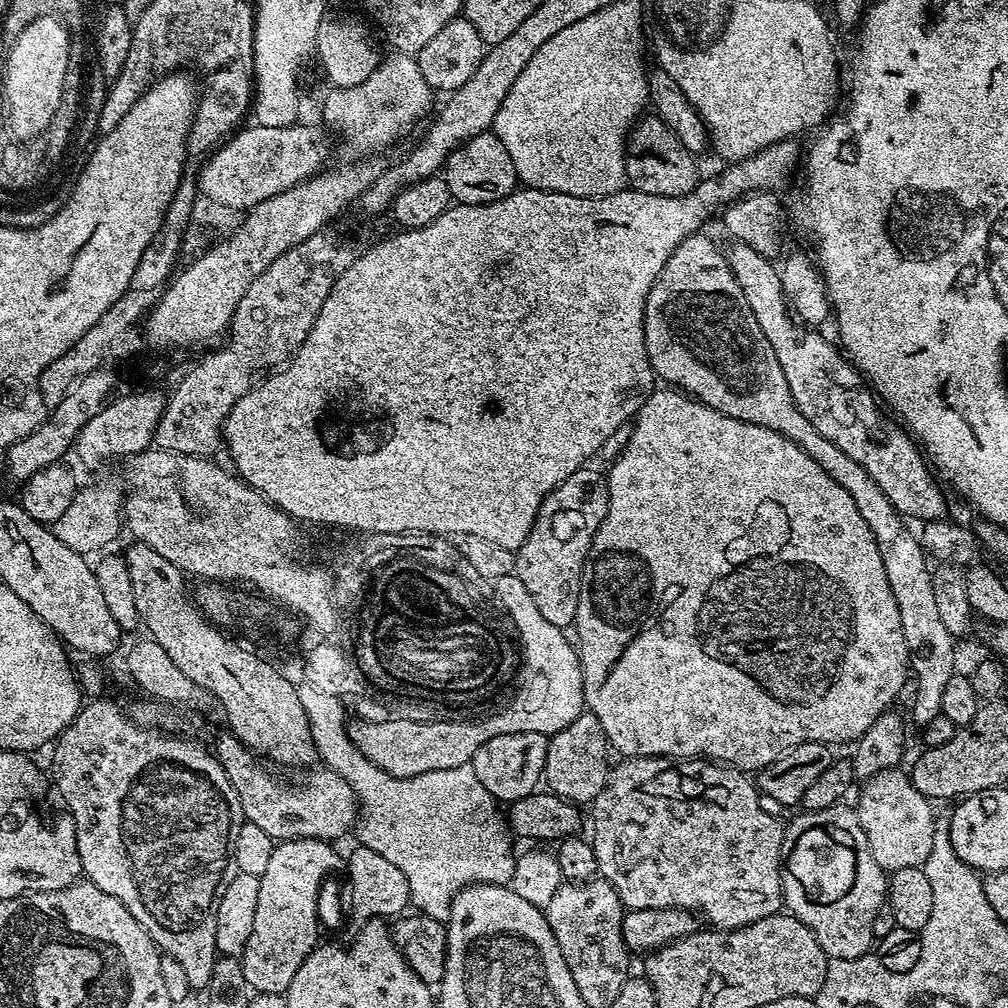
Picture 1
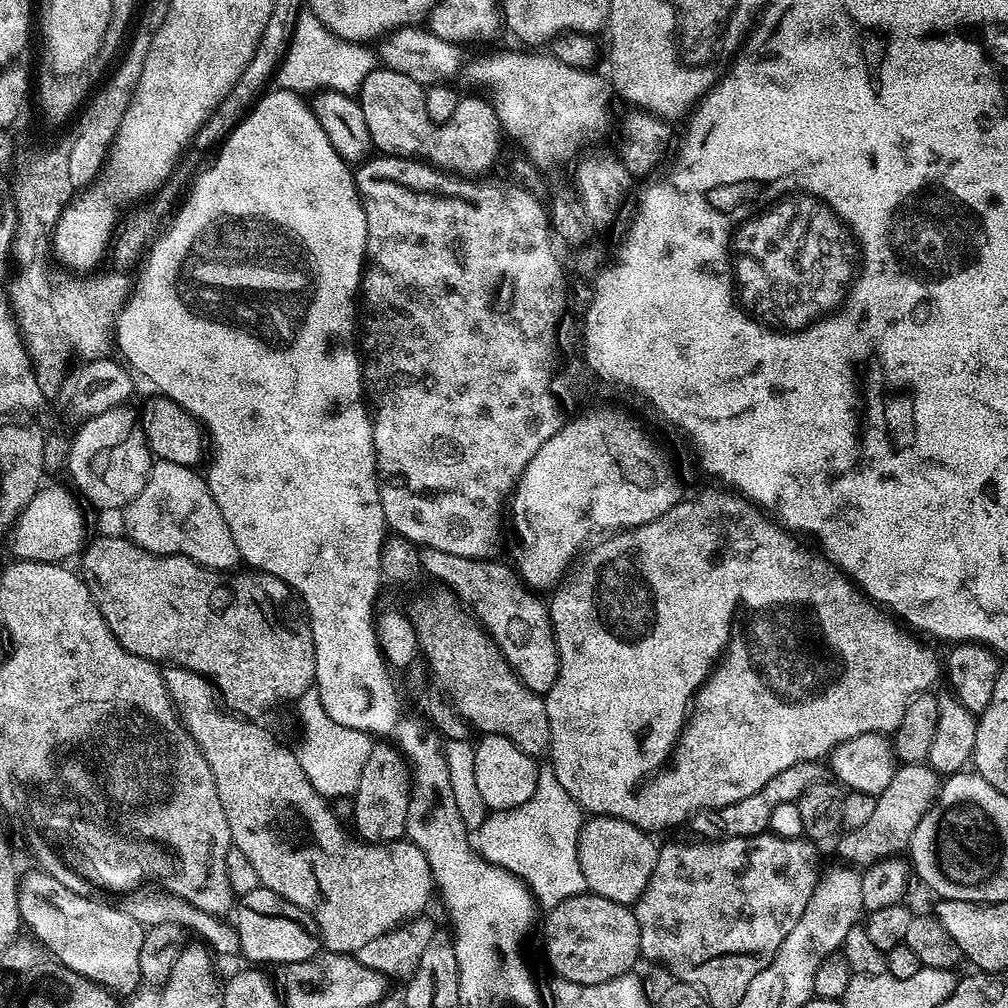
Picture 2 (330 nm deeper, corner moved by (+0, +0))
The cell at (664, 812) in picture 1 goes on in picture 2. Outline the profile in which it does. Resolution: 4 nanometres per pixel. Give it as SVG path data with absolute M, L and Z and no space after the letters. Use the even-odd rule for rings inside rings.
M762 832L759 836L725 837L718 842L708 844L668 844L659 849L657 864L654 866L652 877L646 886L644 893L634 903L636 921L638 922L638 934L640 935L640 954L646 961L653 960L675 975L679 983L687 984L687 977L692 975L690 968L702 968L706 962L714 962L716 956L733 956L739 961L748 961L753 966L765 968L774 958L776 951L782 946L786 934L794 930L798 918L802 918L802 910L806 910L806 902L810 902L812 892L816 888L816 882L822 875L820 868L820 852L815 843L807 838L780 838L771 832Z

